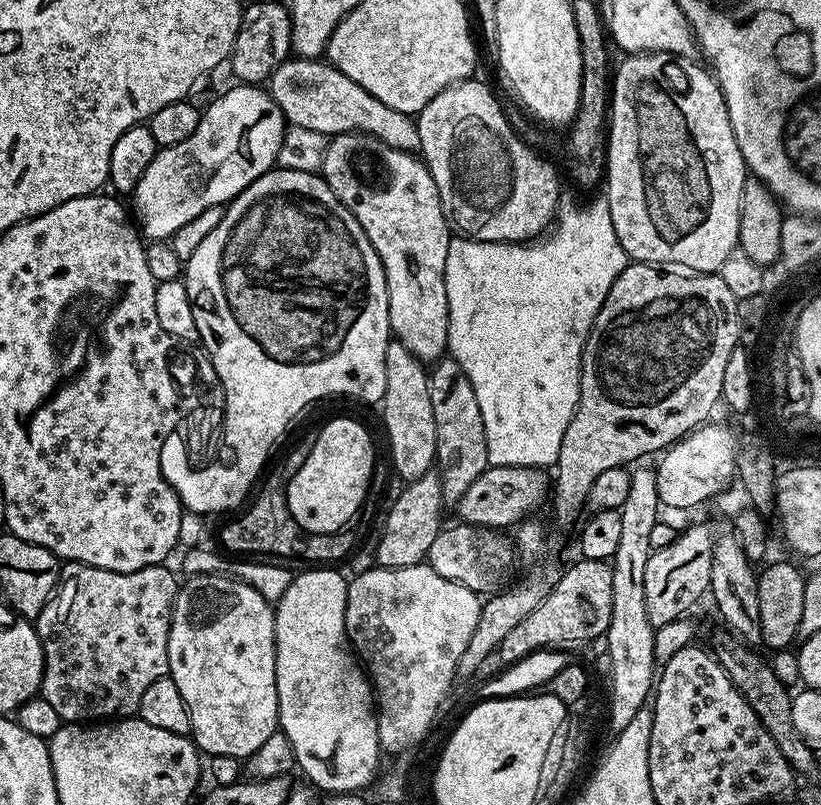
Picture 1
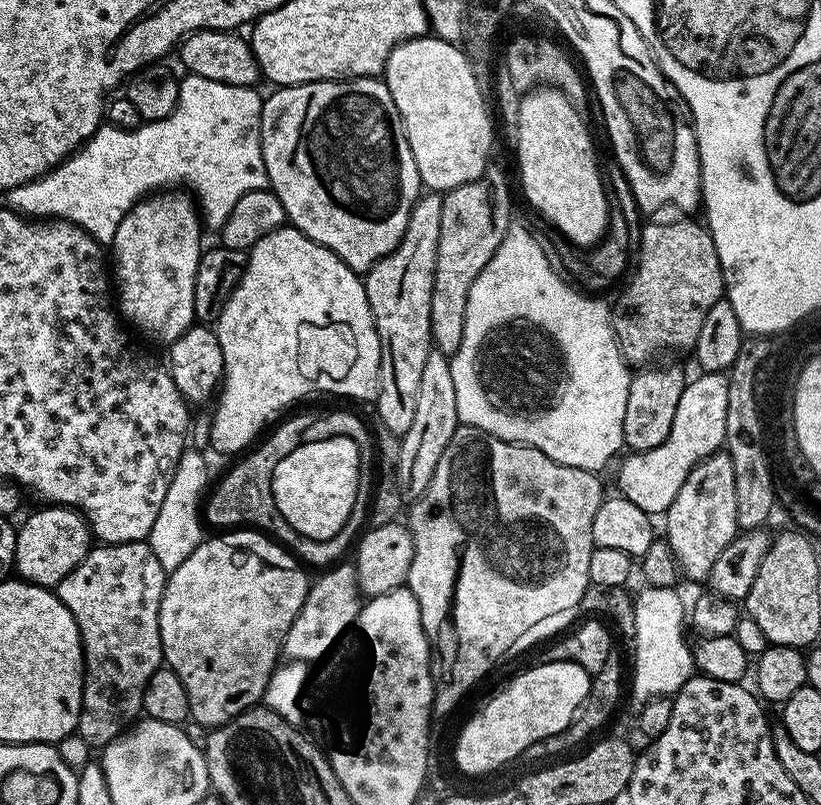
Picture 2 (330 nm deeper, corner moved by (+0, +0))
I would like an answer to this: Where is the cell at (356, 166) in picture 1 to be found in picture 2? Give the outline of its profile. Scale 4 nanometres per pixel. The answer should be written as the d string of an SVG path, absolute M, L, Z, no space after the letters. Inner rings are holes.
M358 76L355 78L337 78L335 80L315 80L309 84L293 84L280 86L264 100L264 109L260 115L260 145L262 158L266 166L268 183L272 193L277 196L284 207L284 215L291 227L297 228L314 242L326 246L346 266L350 266L358 274L369 272L383 256L390 254L402 242L402 234L406 234L406 222L410 220L412 208L422 195L422 185L418 166L414 162L414 154L410 150L410 142L406 138L406 130L402 118L398 114L398 106L394 106L394 98L390 98L390 90L383 79L375 76Z

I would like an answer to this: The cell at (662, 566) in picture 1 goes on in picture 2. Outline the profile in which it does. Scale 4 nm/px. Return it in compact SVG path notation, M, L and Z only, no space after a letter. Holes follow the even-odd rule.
M724 450L706 457L682 482L682 490L678 490L678 498L674 498L672 505L668 507L666 519L668 519L668 533L666 539L670 550L676 559L676 567L684 572L692 580L707 581L714 562L718 562L718 554L730 546L730 542L738 535L736 519L738 518L737 495L734 492L734 469L728 453Z

